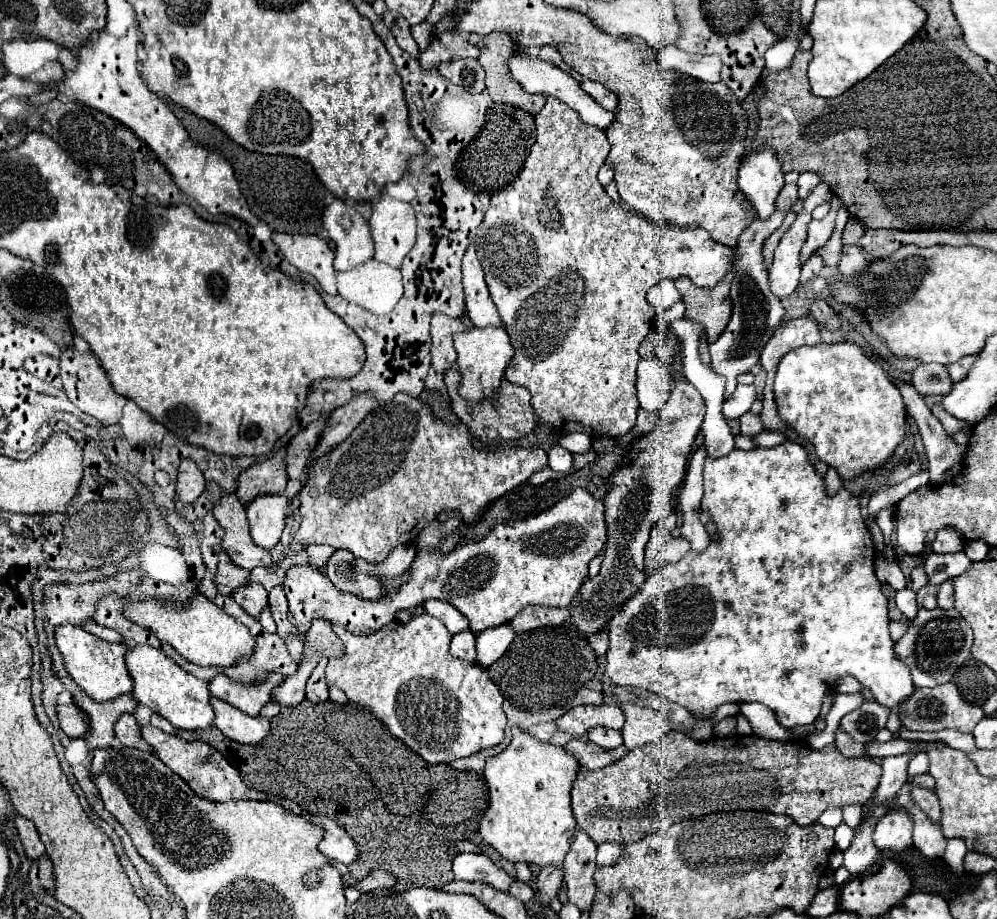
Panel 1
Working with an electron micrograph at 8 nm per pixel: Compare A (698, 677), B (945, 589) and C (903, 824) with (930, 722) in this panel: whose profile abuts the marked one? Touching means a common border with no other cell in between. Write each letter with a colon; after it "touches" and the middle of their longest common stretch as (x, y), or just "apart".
A: touches (902, 704)
B: apart
C: apart

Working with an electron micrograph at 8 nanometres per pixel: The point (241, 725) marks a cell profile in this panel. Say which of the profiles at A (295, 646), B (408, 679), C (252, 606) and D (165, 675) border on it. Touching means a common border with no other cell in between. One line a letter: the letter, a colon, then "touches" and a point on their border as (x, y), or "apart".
A: apart
B: apart
C: apart
D: touches (212, 710)

